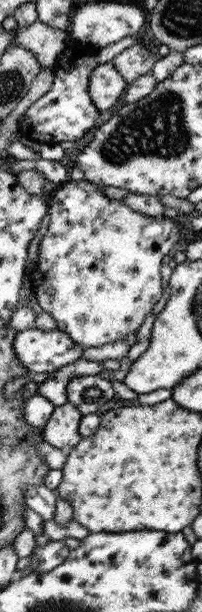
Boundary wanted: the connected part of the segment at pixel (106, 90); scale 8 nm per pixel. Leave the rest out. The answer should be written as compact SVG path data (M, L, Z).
M98 64L90 74L88 94L94 102L94 106L101 112L108 112L117 108L122 99L128 82L123 75L114 67L114 64Z

